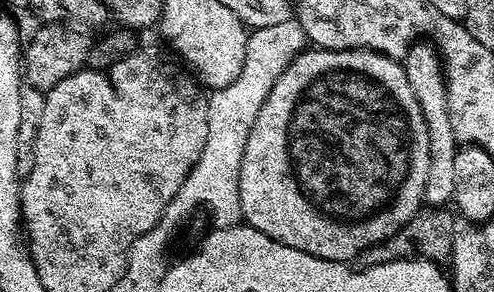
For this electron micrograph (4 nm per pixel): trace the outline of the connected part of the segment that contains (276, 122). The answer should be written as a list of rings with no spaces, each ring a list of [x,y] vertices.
[[[307,48],[298,54],[290,66],[280,74],[268,99],[264,99],[264,107],[260,107],[260,115],[256,115],[256,123],[244,147],[244,159],[240,163],[240,207],[242,221],[251,225],[256,231],[264,231],[276,243],[284,247],[296,247],[296,251],[308,251],[308,255],[316,255],[329,261],[353,262],[360,251],[373,245],[379,245],[399,233],[407,223],[423,208],[426,199],[426,184],[430,170],[430,143],[428,141],[428,123],[424,121],[424,111],[416,99],[416,91],[412,91],[412,83],[408,83],[406,66],[401,60],[385,57],[371,49],[319,49]]]

